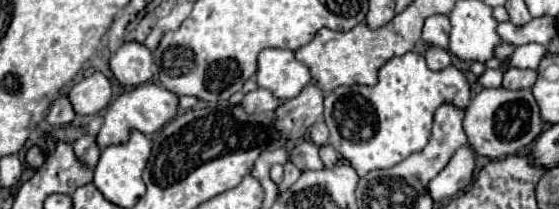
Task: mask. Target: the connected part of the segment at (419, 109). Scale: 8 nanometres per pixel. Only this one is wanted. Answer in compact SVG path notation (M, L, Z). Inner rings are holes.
M406 53L402 57L390 59L378 73L378 85L374 87L338 87L324 97L324 121L330 129L330 145L352 163L356 173L364 177L372 169L388 169L396 163L404 161L410 153L422 151L430 139L434 111L442 105L450 103L454 107L466 109L470 103L470 83L464 73L456 67L446 67L440 73L434 73L426 67L426 61L418 53Z

